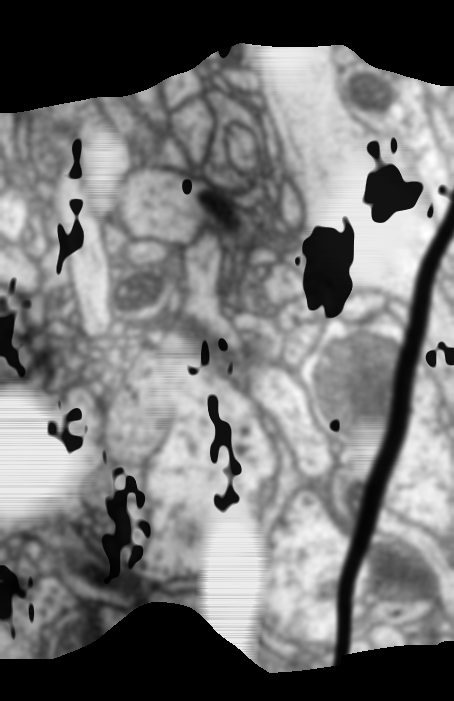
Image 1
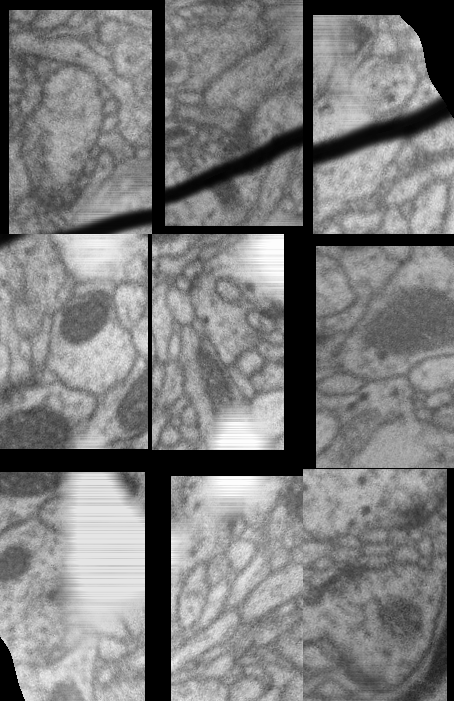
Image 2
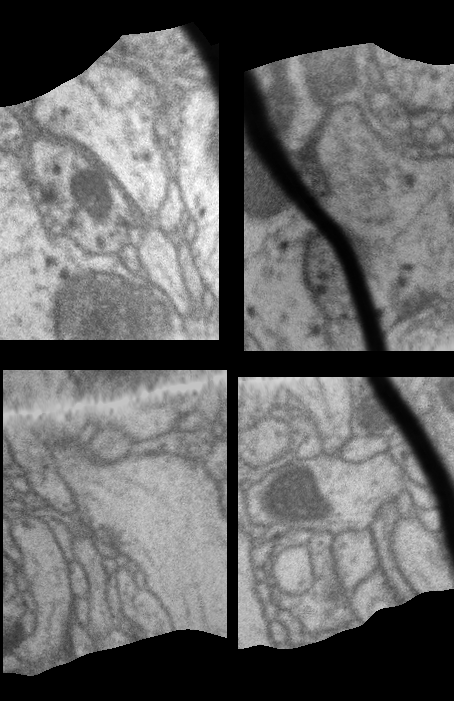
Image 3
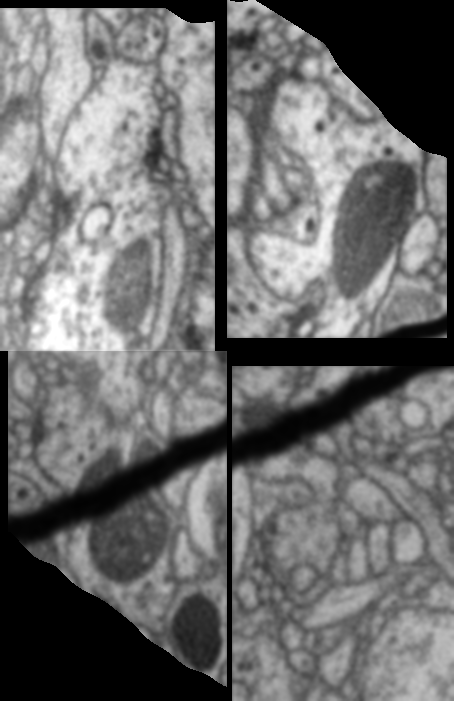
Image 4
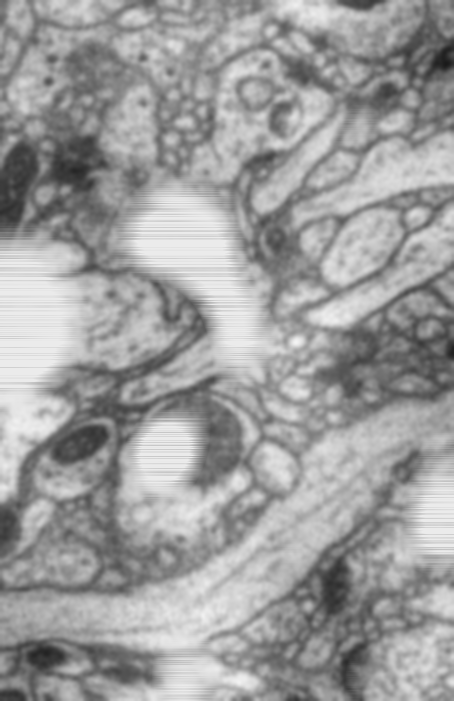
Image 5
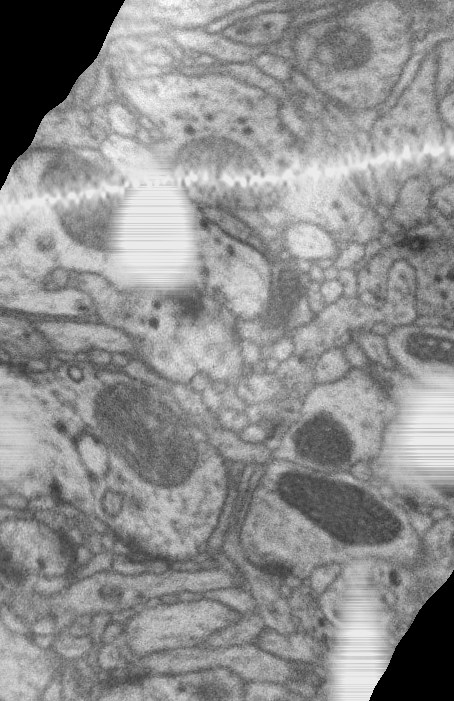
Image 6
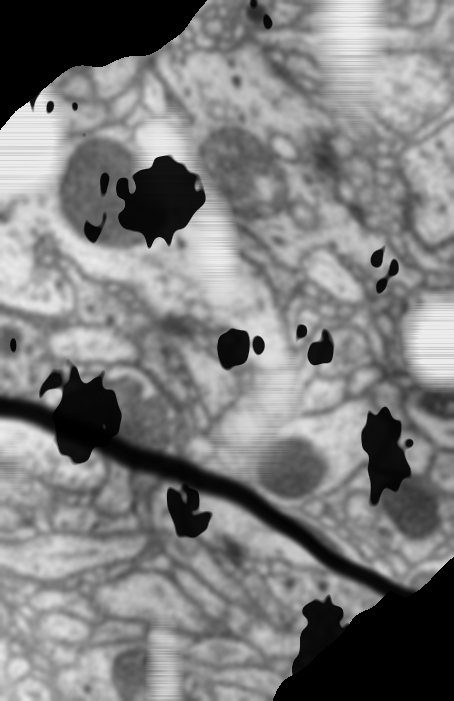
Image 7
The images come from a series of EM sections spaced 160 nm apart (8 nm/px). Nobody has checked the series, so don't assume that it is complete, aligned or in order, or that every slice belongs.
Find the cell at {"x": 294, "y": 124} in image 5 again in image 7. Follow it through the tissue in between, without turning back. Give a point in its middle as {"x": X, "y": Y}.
{"x": 444, "y": 170}

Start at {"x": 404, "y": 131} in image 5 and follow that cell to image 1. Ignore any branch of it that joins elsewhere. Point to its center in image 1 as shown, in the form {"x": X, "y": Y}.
{"x": 9, "y": 214}

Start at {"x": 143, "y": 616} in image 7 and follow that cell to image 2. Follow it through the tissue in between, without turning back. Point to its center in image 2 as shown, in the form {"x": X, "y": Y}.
{"x": 58, "y": 141}

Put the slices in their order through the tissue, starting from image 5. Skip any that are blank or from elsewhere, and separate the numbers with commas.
5, 1, 3, 7, 6, 4, 2

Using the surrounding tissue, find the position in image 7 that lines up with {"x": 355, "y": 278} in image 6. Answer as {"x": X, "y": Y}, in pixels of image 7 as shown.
{"x": 358, "y": 316}

